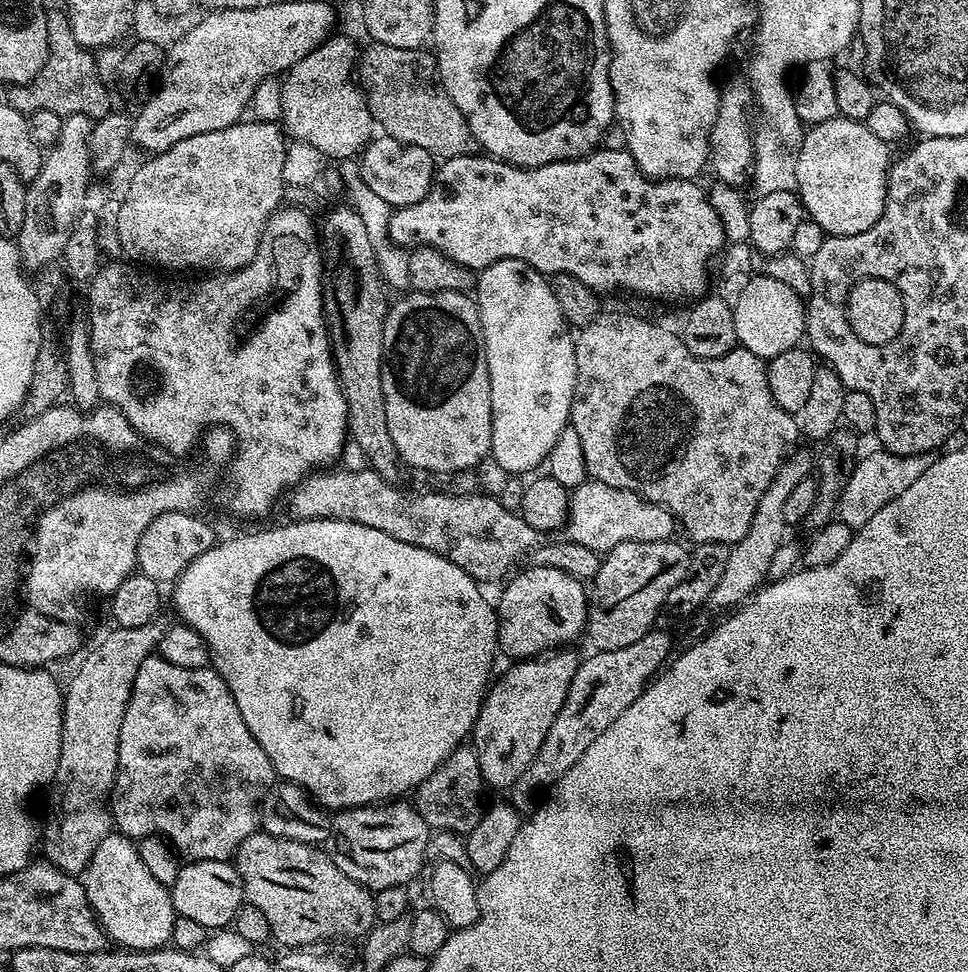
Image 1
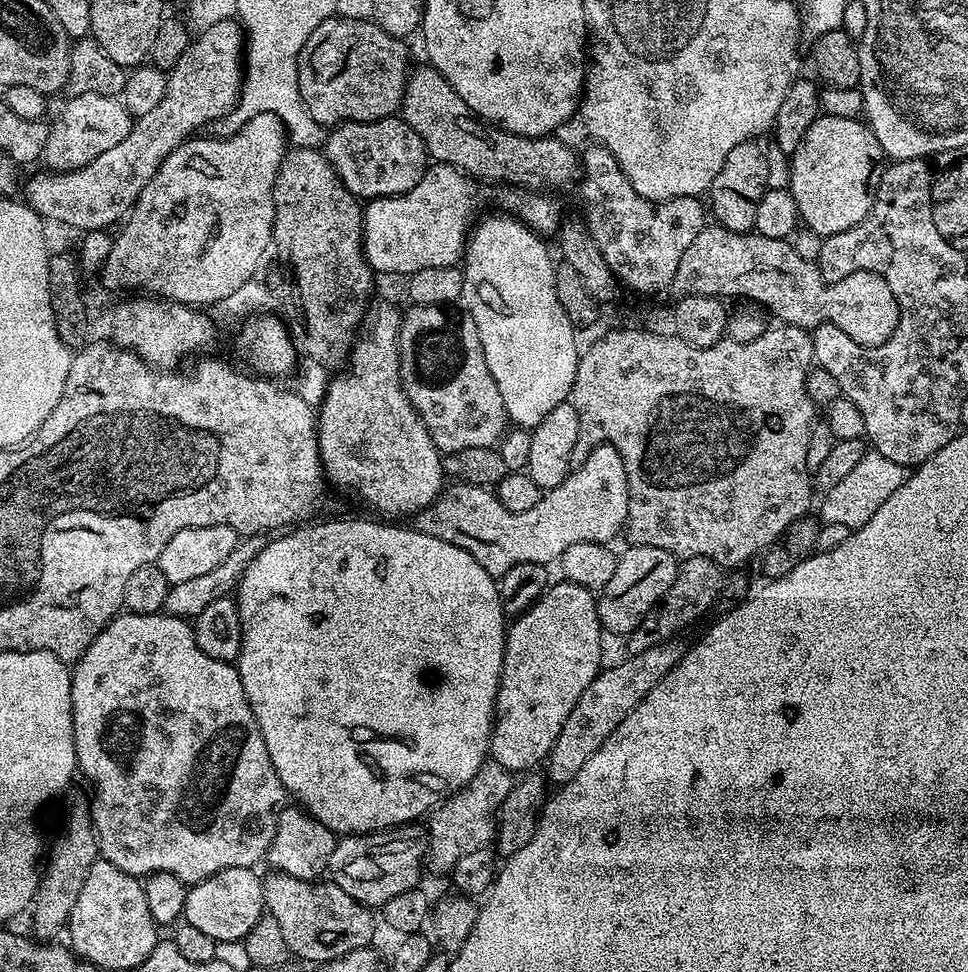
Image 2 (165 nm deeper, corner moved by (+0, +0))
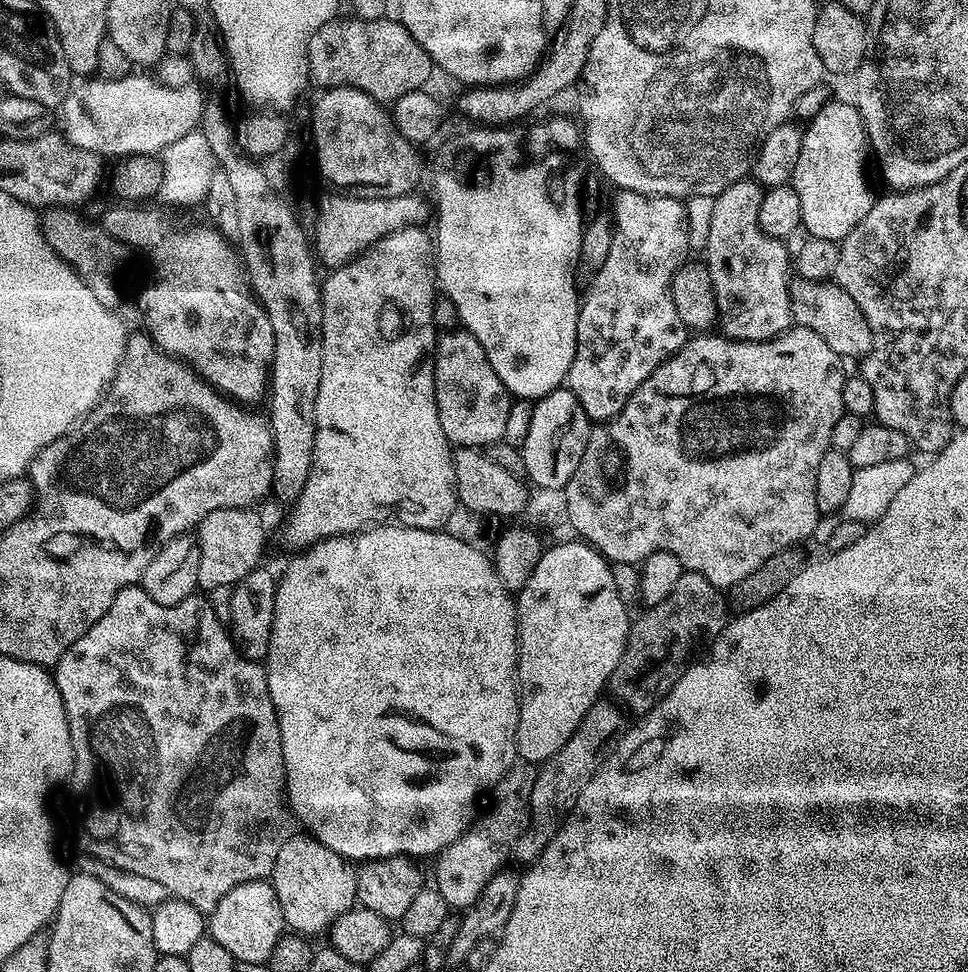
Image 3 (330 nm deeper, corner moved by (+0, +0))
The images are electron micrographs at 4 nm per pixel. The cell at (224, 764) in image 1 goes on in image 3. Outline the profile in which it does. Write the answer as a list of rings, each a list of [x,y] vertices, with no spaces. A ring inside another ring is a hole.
[[[139,586],[123,588],[114,598],[114,602],[110,602],[110,610],[106,610],[106,614],[102,614],[102,618],[98,618],[98,622],[94,622],[94,626],[90,626],[90,630],[86,630],[86,634],[82,634],[82,638],[78,638],[78,642],[74,642],[74,646],[70,646],[66,650],[66,654],[62,654],[60,661],[54,665],[54,679],[58,686],[58,694],[62,694],[66,722],[70,726],[70,742],[74,746],[74,766],[72,767],[70,785],[72,784],[73,794],[80,796],[80,820],[84,823],[85,830],[88,831],[89,842],[92,843],[84,844],[80,848],[79,867],[83,871],[96,876],[102,882],[106,882],[106,886],[110,886],[110,890],[130,898],[136,904],[155,906],[161,904],[163,900],[181,900],[182,902],[190,902],[190,906],[194,906],[205,914],[211,914],[218,906],[218,902],[222,902],[222,898],[226,898],[226,894],[230,894],[230,890],[234,890],[234,886],[242,886],[242,882],[268,880],[271,877],[274,862],[278,858],[278,850],[282,850],[282,846],[294,834],[294,828],[292,828],[294,817],[292,809],[286,803],[284,791],[284,759],[282,758],[282,740],[278,730],[276,707],[270,698],[265,665],[255,660],[248,660],[236,651],[225,621],[221,617],[220,620],[216,617],[216,612],[212,609],[210,601],[203,600],[200,594],[193,594],[174,606],[162,606],[158,602],[154,602],[154,598],[150,598],[150,594],[146,594]]]

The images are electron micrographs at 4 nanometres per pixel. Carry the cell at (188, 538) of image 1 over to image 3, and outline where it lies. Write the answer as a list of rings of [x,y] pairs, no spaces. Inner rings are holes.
[[[227,508],[226,510],[214,510],[202,518],[202,522],[195,529],[196,537],[196,573],[198,585],[203,588],[231,589],[246,574],[250,574],[261,563],[260,555],[264,552],[264,524],[260,516],[252,508]]]

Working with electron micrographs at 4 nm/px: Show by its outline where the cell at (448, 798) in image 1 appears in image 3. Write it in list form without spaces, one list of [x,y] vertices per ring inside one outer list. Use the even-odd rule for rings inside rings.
[[[527,762],[517,763],[509,772],[505,772],[504,777],[491,789],[492,805],[488,813],[484,817],[481,815],[454,843],[446,846],[435,857],[434,887],[438,894],[442,894],[442,898],[446,898],[449,909],[467,910],[478,894],[486,890],[486,882],[490,882],[490,878],[494,878],[494,874],[507,865],[504,863],[509,863],[509,849],[530,828],[528,799],[535,777],[533,765]]]

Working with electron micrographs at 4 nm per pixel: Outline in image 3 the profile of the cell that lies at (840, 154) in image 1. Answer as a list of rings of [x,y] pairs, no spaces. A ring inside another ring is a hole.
[[[829,99],[826,106],[822,106],[822,110],[818,110],[818,114],[814,114],[814,118],[807,121],[804,128],[804,137],[802,138],[802,154],[798,154],[798,166],[794,166],[794,174],[791,178],[791,185],[798,194],[798,202],[802,205],[802,218],[800,219],[803,231],[808,231],[807,235],[814,240],[831,240],[839,242],[845,240],[850,234],[850,230],[854,230],[854,226],[858,226],[858,222],[862,222],[862,218],[866,218],[866,214],[870,214],[874,203],[874,195],[872,196],[872,188],[868,185],[868,172],[864,167],[870,164],[870,145],[868,143],[868,131],[864,128],[864,120],[860,116],[855,103],[844,100]]]

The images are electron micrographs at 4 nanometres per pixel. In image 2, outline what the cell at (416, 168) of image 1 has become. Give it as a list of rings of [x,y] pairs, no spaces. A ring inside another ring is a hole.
[[[399,115],[381,120],[346,120],[327,133],[322,151],[334,166],[338,178],[357,198],[377,200],[379,196],[405,196],[422,178],[430,163],[422,138]]]

